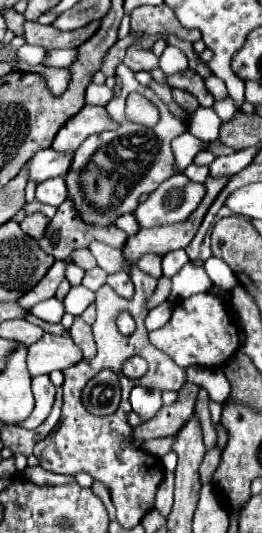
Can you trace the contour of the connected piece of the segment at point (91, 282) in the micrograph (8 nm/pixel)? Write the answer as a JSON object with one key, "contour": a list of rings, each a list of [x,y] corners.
{"contour":[[[92,268],[90,272],[84,274],[82,284],[84,284],[88,290],[96,292],[96,290],[100,290],[100,288],[106,284],[106,272],[104,272],[102,268]]]}

